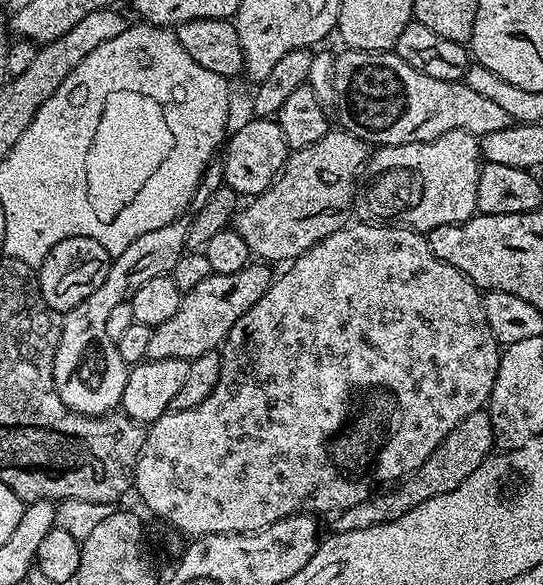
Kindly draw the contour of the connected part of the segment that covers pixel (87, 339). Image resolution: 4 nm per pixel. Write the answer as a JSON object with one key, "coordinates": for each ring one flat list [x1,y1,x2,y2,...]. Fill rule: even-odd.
{"coordinates":[[182,220,170,222,164,228,156,228,156,232,144,232,144,236,132,240,132,244,111,261,104,284,100,284,88,300,80,300,76,308,61,315,54,357,54,393,67,411,83,416,105,416,121,403,130,372,115,339,108,336,106,321,112,308,127,301,140,284,156,276,172,274,176,262,187,253,186,227,187,223]]}

